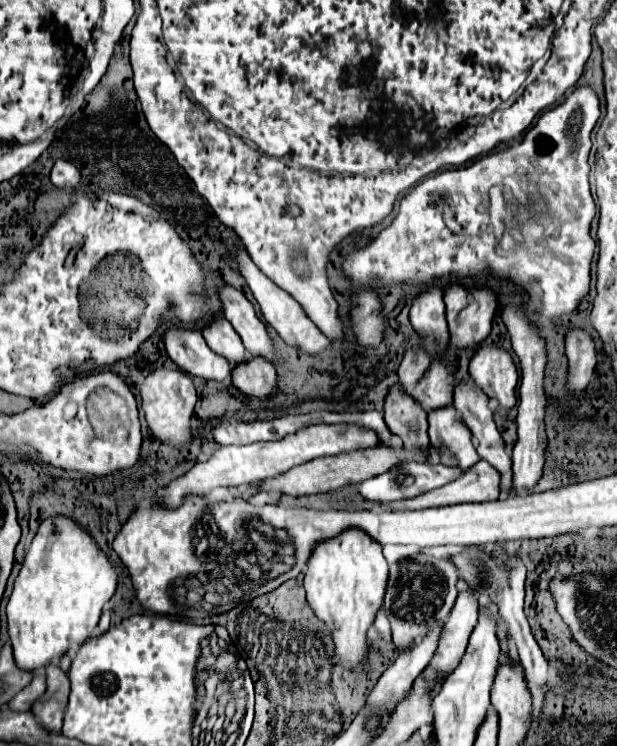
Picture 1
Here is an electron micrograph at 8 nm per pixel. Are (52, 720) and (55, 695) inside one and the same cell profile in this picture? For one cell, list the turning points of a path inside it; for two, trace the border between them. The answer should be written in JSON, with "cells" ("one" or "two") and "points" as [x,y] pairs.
{"cells":"one","points":[[48,719]]}

